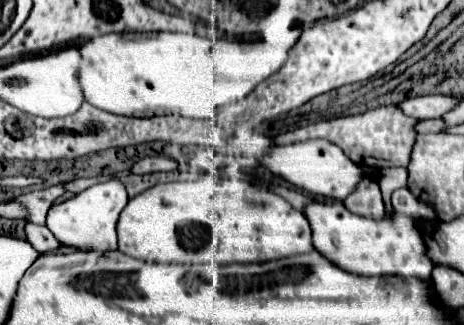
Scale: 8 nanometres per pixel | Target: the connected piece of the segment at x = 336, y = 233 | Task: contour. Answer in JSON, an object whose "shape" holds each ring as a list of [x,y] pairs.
{"shape":[[[399,188],[391,196],[391,216],[383,220],[369,220],[349,212],[341,202],[309,204],[303,214],[307,216],[313,230],[315,248],[325,254],[331,262],[341,266],[347,272],[363,274],[363,276],[385,276],[397,274],[405,278],[421,278],[429,280],[433,262],[427,256],[425,240],[419,224],[437,220],[437,212],[433,204],[417,200],[407,188]]]}

